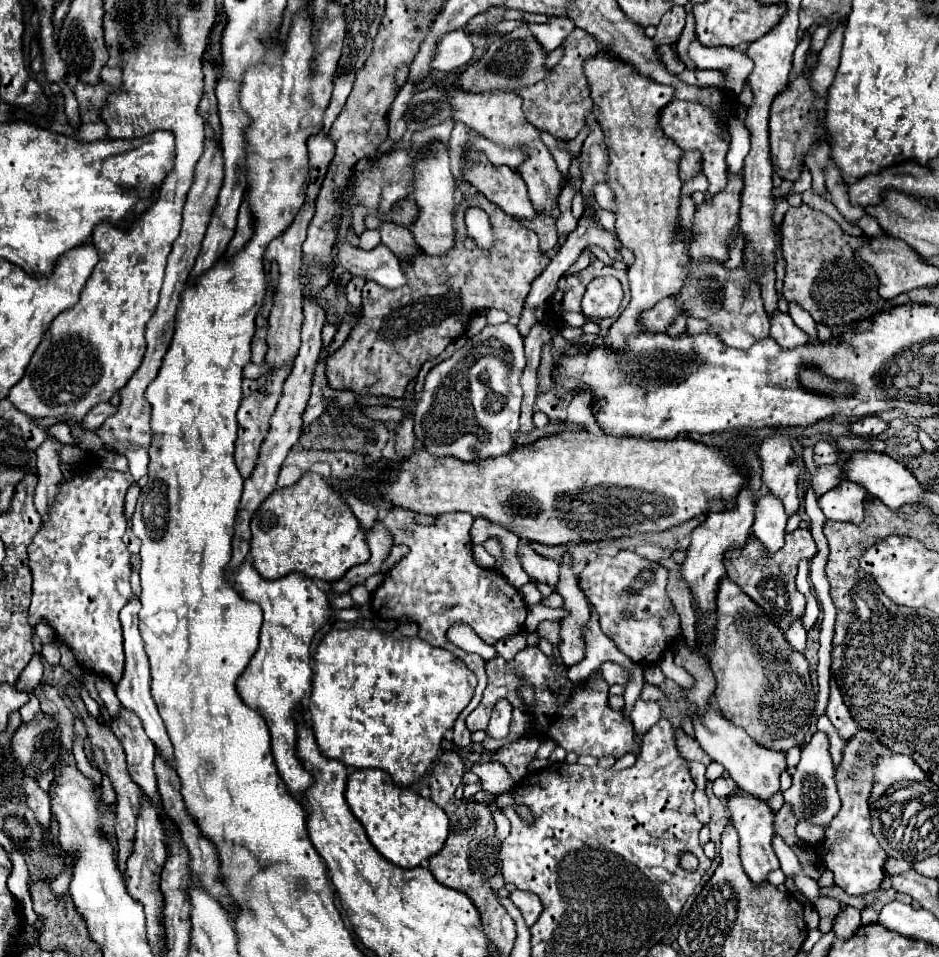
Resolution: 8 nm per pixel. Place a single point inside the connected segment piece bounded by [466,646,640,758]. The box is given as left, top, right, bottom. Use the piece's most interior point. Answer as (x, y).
(577, 716)

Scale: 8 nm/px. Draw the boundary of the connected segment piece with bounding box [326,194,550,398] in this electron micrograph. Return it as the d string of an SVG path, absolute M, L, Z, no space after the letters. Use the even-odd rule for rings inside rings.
M470 194L458 208L454 216L454 248L444 256L426 256L420 254L408 262L402 262L402 270L410 276L410 284L400 290L386 290L372 280L364 284L362 290L362 318L352 328L348 340L342 348L338 348L326 360L326 378L332 390L354 390L358 394L372 394L372 396L392 396L402 398L406 384L410 378L418 374L426 360L440 356L448 344L456 338L464 336L470 326L474 312L498 308L504 310L508 316L520 316L524 308L524 300L532 288L532 282L544 272L550 258L540 250L538 236L534 230L528 230L518 220L506 216L496 204L492 204L482 194ZM466 206L480 206L488 212L490 222L494 224L496 238L492 250L480 250L476 244L466 238L466 226L462 222L462 210Z

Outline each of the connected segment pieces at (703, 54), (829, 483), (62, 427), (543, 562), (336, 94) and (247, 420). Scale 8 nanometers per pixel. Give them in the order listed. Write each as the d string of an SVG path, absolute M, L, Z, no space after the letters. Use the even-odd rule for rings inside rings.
M694 40L688 48L688 54L696 68L710 68L710 70L722 70L726 74L724 90L740 94L742 84L746 82L748 74L754 70L754 62L748 58L744 50L730 48L730 46L718 46L718 48L706 48L698 40Z
M818 466L818 474L812 480L816 496L822 496L822 492L828 492L840 482L840 468L838 466Z
M57 423L50 426L50 434L59 441L64 440L61 441L62 444L76 445L76 441L74 440L69 427L65 423Z
M520 542L518 554L522 556L522 568L528 572L530 578L534 578L534 580L538 580L542 584L548 584L552 590L556 590L558 578L560 578L560 566L554 560L538 556L528 546L528 542Z
M346 74L346 76L338 76L338 80L334 80L334 92L332 92L332 98L330 98L330 104L324 112L324 130L328 132L332 122L336 120L336 116L340 114L350 90L352 90L352 82L354 82L354 76L352 74Z
M280 368L280 370L272 372L268 376L270 384L266 386L266 390L264 392L256 390L250 398L244 398L242 404L240 404L240 410L238 410L238 440L236 440L236 466L242 474L242 478L250 478L252 470L256 468L260 446L262 446L268 430L270 430L270 416L276 410L276 404L282 396L282 384L288 378L288 374L290 374L290 368Z

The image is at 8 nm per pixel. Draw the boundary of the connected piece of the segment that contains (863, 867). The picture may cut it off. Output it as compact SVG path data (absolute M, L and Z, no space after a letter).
M862 728L850 740L846 740L842 750L842 762L836 768L836 788L842 800L842 808L824 828L824 840L814 846L814 852L820 862L824 862L824 868L834 874L834 884L850 896L878 890L884 880L884 864L888 860L888 854L882 850L876 836L870 832L868 798L874 784L874 764L878 756L888 752L888 746L884 746L872 732Z

